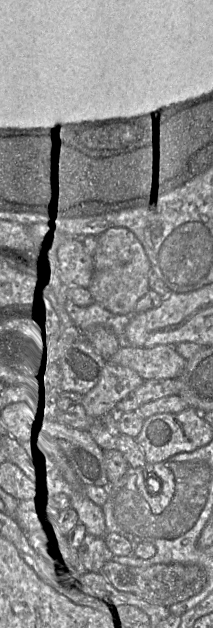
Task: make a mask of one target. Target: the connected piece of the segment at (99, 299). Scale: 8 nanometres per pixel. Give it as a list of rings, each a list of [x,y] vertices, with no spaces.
[[[114,227],[97,236],[94,270],[88,287],[93,302],[117,315],[133,315],[137,302],[149,291],[151,265],[147,254],[128,229]]]

